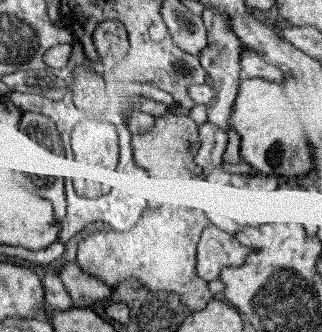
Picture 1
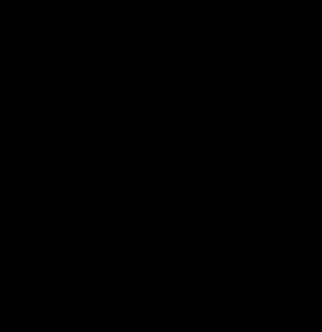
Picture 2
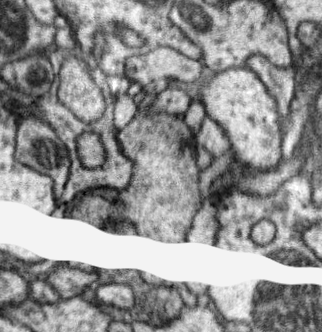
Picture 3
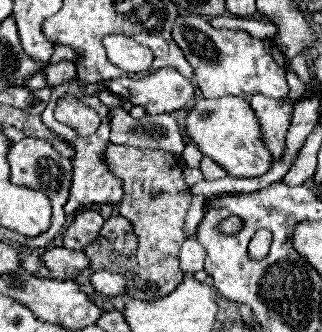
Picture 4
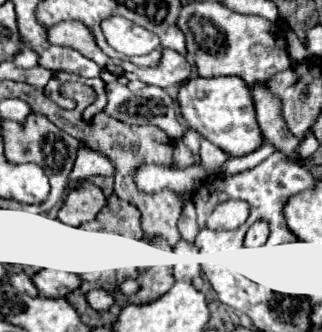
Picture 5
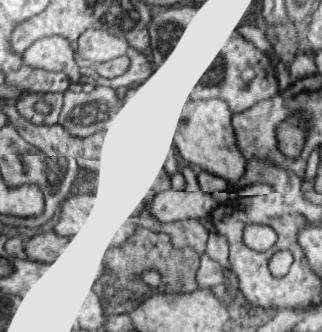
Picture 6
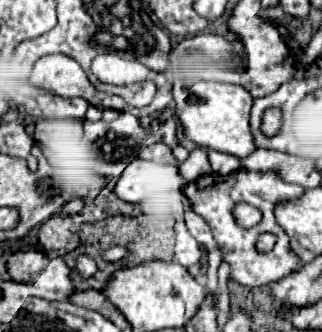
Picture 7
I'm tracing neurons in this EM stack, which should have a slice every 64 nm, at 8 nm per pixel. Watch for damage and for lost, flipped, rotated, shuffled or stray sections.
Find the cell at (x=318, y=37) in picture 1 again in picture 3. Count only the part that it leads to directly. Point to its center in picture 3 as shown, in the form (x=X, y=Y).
(x=308, y=34)

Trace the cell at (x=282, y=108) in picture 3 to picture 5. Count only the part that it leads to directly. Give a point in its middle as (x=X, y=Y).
(x=275, y=131)

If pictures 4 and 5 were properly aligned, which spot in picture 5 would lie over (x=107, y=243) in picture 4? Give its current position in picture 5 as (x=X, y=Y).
(x=108, y=227)

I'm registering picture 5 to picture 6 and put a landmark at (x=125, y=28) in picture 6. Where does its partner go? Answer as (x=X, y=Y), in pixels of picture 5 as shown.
(x=155, y=23)

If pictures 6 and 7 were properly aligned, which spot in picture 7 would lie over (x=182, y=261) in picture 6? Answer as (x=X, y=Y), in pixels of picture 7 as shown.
(x=163, y=236)

